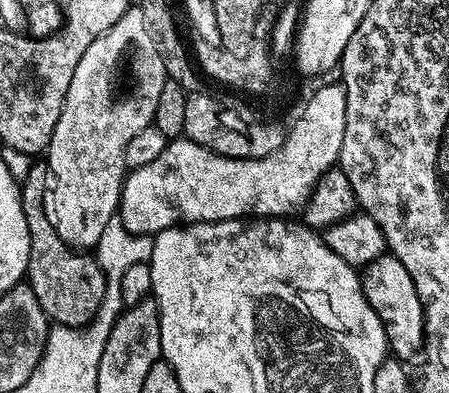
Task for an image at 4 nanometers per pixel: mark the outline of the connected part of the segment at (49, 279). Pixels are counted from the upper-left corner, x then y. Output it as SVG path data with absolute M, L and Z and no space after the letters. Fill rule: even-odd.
M33 161L29 174L24 177L20 187L22 212L26 212L26 226L30 228L32 241L26 282L36 294L45 316L53 323L61 326L86 326L104 303L107 280L103 268L91 253L68 246L66 240L62 240L62 236L54 232L54 224L46 220L44 197L49 184L47 161Z

